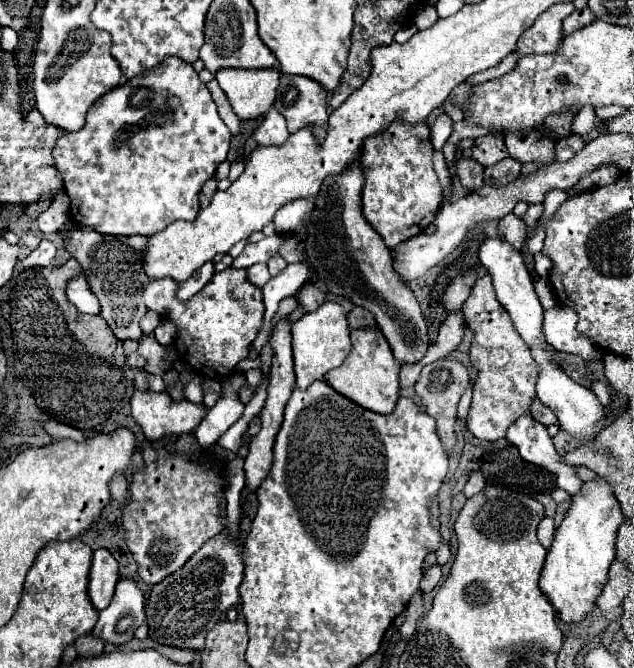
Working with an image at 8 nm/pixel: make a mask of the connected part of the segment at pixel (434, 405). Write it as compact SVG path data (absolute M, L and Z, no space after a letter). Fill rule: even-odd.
M448 358L424 366L422 374L420 374L420 380L416 382L416 394L420 396L426 412L432 418L436 418L436 422L438 422L438 436L440 436L440 442L442 442L442 446L444 446L448 456L456 448L456 406L458 406L460 396L468 388L468 384L470 384L468 370L460 362L448 360Z

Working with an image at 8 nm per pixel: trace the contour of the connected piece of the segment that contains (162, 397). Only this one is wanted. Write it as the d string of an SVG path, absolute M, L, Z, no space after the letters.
M134 390L130 398L132 416L140 424L144 436L154 442L166 434L194 432L206 416L204 406L196 406L188 400L174 402L166 390Z

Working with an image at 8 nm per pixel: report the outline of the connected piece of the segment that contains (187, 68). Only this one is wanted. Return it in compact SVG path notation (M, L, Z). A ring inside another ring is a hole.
M174 56L166 58L160 66L150 68L150 70L138 74L136 78L126 80L118 88L112 88L110 92L102 94L102 98L98 98L96 104L90 106L90 112L86 114L84 128L78 130L78 132L66 132L58 140L58 144L54 146L54 168L58 168L58 172L60 172L62 180L64 180L64 192L70 198L70 212L68 212L70 222L78 224L78 226L92 228L92 230L96 230L100 234L114 234L114 236L144 234L144 236L150 236L150 234L166 228L168 224L172 224L176 220L194 220L198 210L200 210L198 194L200 194L202 186L214 176L218 164L226 160L226 154L228 154L228 148L230 148L230 138L232 138L232 134L226 128L226 124L220 120L216 104L214 104L206 84L200 82L198 72L194 72L194 68L188 62L180 60L180 58L174 58Z

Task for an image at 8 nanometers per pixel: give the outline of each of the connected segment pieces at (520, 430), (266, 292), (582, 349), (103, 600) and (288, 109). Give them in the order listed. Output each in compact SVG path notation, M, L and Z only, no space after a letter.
M524 414L508 428L506 440L518 448L524 460L554 472L558 476L558 488L566 490L568 494L580 492L582 480L576 478L572 466L560 460L560 454L556 452L552 438L548 436L548 428L542 422L538 422L530 414Z
M288 264L288 268L270 278L268 284L262 288L262 300L264 300L264 306L266 306L266 312L264 312L264 322L262 322L262 328L252 344L252 350L248 354L250 360L254 360L260 352L260 348L270 340L270 330L272 330L272 320L278 312L278 304L282 298L286 296L294 296L296 290L304 284L304 280L310 276L310 266L308 264Z
M557 304L556 308L546 310L544 332L546 332L548 342L560 352L578 354L584 360L598 360L598 356L602 356L600 350L594 344L590 344L588 338L576 332L576 320L578 316L574 314L574 310L564 305Z
M104 548L94 550L88 594L96 610L102 610L110 604L118 580L120 580L120 568L114 556Z
M282 74L274 108L286 118L290 134L312 124L316 134L322 136L328 120L328 92L306 76Z

